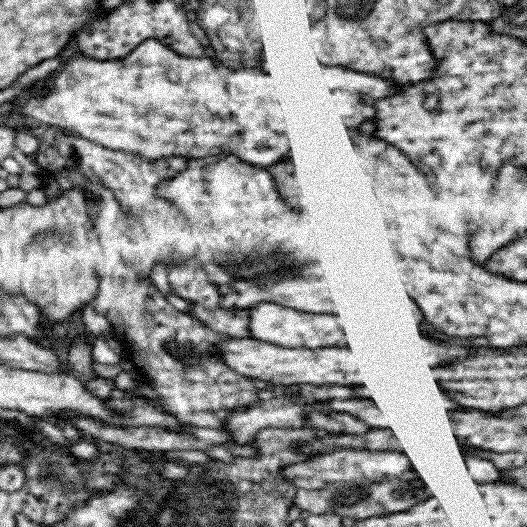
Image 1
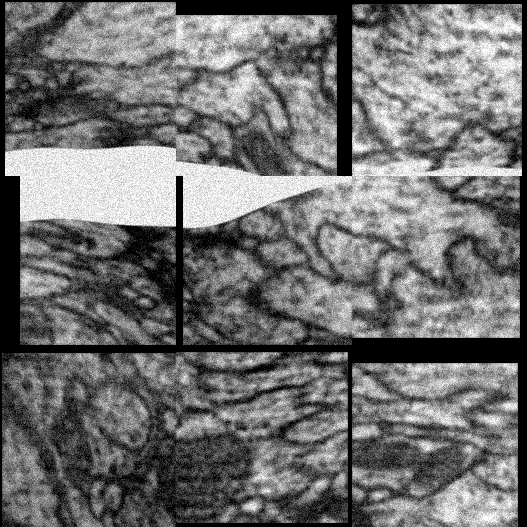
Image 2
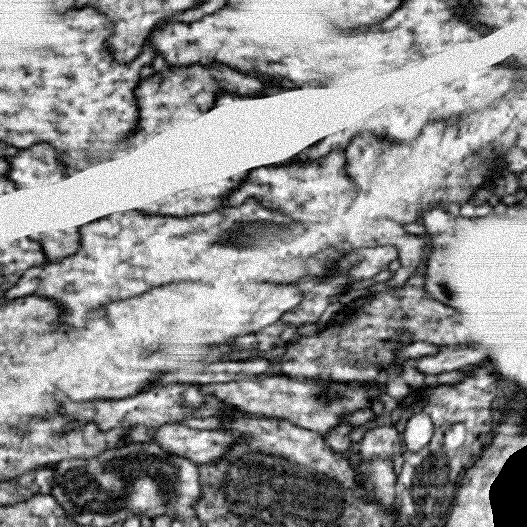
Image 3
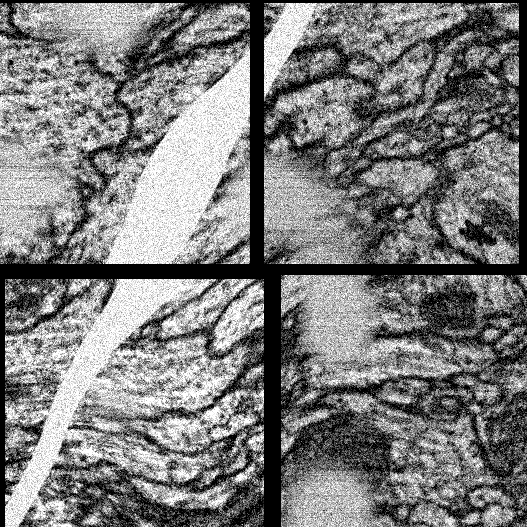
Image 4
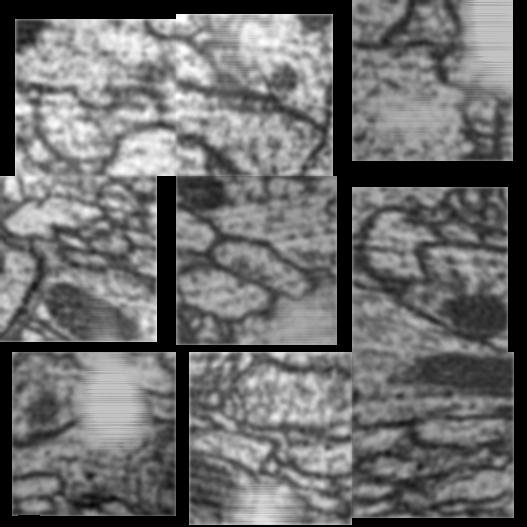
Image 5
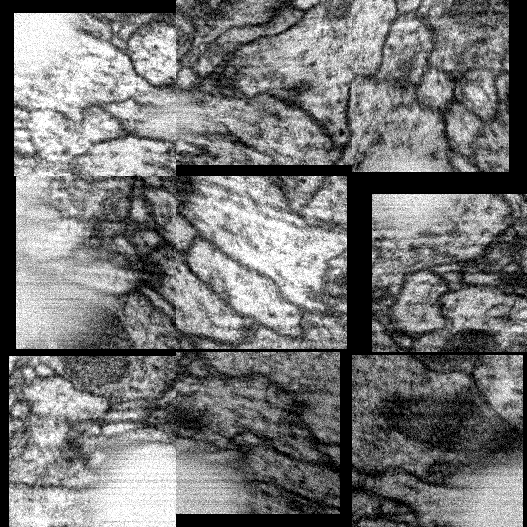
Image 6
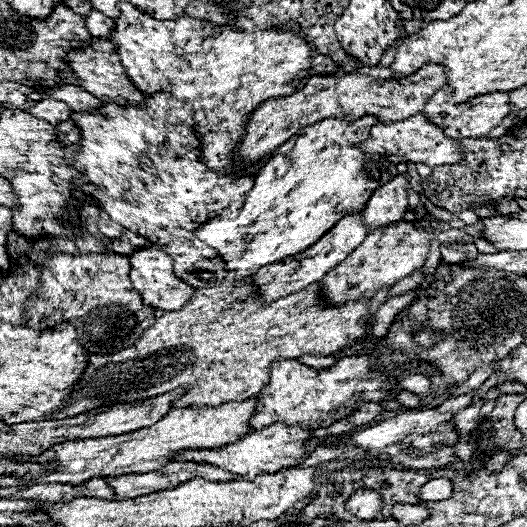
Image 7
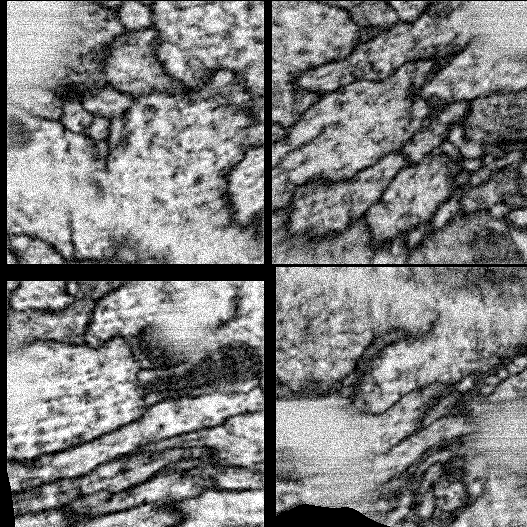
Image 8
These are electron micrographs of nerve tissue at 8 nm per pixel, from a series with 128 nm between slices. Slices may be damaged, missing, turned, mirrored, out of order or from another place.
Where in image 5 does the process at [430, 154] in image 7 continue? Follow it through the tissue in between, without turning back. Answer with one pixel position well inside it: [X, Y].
[174, 165]

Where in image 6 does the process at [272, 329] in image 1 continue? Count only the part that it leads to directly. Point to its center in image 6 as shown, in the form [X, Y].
[258, 297]

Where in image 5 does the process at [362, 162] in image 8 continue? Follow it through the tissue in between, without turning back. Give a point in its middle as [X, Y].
[293, 218]

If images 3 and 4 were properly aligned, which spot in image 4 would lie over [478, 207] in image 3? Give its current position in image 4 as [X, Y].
[474, 126]

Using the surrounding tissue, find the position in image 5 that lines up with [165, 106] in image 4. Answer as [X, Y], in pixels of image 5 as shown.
[281, 168]

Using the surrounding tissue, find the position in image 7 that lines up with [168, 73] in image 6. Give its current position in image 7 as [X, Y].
[362, 38]

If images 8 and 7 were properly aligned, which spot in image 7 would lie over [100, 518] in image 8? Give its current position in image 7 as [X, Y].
[44, 497]

